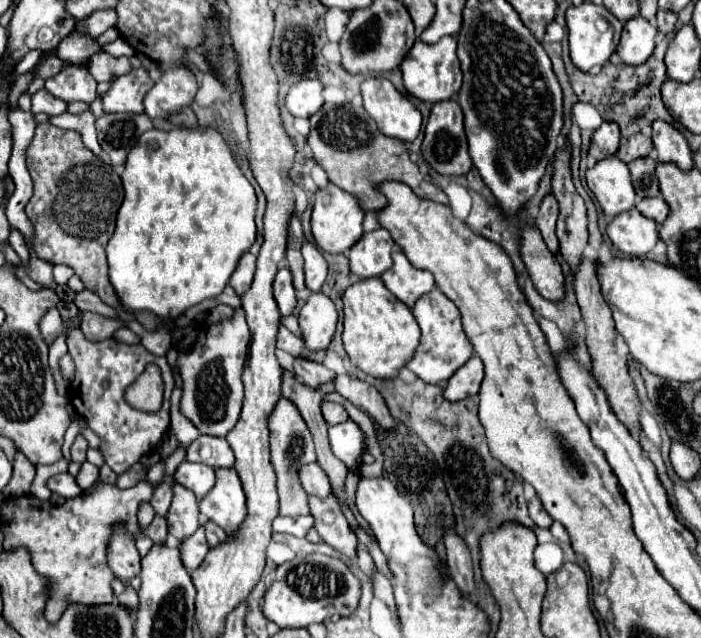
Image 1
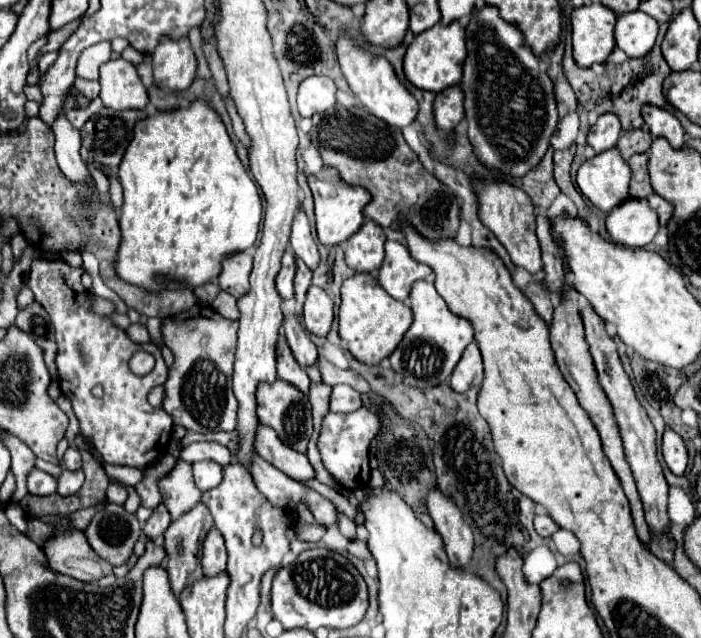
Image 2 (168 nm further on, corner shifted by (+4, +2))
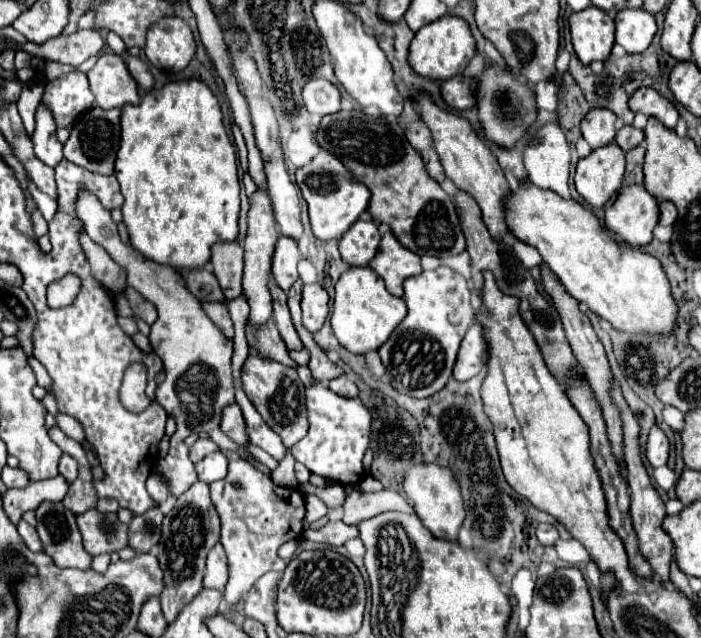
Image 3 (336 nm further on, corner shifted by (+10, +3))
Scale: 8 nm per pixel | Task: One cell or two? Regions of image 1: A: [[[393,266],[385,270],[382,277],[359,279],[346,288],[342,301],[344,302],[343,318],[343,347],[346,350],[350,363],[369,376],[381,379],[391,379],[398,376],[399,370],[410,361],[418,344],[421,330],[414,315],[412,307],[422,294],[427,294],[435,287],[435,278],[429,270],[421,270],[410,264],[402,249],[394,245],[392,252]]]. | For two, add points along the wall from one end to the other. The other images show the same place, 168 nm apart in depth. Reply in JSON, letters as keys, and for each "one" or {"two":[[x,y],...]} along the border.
{"A":{"two":[[381,277],[383,285],[410,309]]}}

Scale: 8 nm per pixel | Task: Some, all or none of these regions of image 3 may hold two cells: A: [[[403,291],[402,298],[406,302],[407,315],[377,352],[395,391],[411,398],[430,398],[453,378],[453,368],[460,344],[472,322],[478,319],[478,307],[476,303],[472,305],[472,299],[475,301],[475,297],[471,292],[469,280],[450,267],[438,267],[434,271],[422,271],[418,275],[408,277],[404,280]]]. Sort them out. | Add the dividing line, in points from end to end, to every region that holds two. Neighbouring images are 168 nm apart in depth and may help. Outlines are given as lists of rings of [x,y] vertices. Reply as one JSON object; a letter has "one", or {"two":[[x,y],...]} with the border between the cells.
{"A":"one"}

